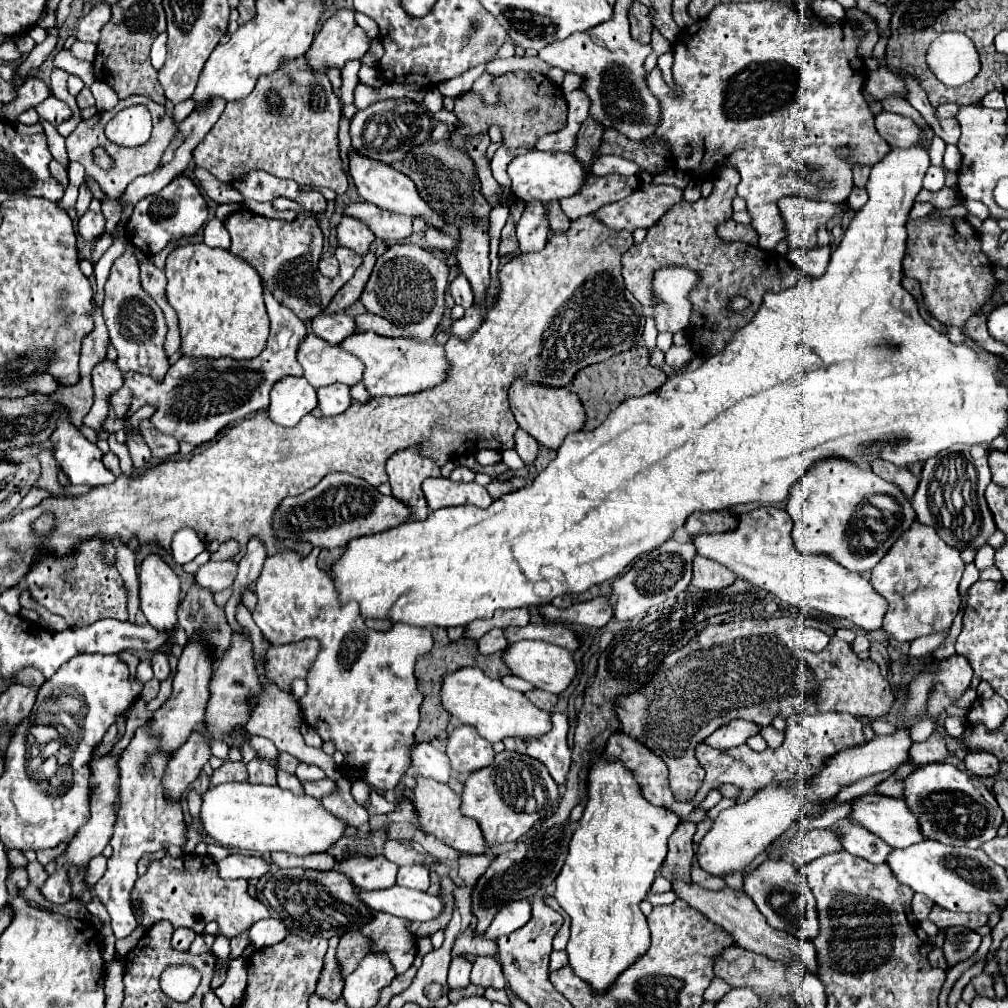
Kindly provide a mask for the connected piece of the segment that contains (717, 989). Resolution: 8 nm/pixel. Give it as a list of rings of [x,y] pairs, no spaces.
[[[715,977],[713,981],[711,981],[711,985],[707,987],[707,991],[703,993],[703,999],[705,1001],[711,1001],[711,1003],[715,1003],[715,1001],[719,1001],[725,993],[729,993],[731,991],[731,987],[723,981],[723,979],[719,979],[719,977]]]

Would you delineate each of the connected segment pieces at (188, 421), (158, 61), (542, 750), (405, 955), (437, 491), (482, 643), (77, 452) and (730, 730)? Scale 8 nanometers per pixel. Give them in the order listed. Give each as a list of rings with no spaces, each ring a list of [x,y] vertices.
[[[265,293],[265,305],[271,321],[267,347],[249,361],[237,361],[231,357],[181,357],[171,365],[167,375],[157,381],[151,375],[127,371],[121,389],[111,393],[111,407],[119,419],[131,417],[143,405],[155,405],[157,411],[151,417],[155,429],[165,435],[173,435],[177,441],[191,445],[209,443],[227,425],[255,413],[269,405],[269,391],[275,381],[285,375],[301,375],[303,369],[297,365],[295,353],[299,341],[305,337],[307,327],[291,309],[279,305],[271,293]]]
[[[161,33],[151,45],[151,63],[155,69],[161,69],[165,59],[167,59],[167,35]]]
[[[551,713],[551,725],[553,725],[553,729],[549,733],[539,735],[539,737],[525,737],[525,739],[521,739],[521,743],[523,743],[525,751],[531,757],[545,763],[551,777],[559,785],[563,785],[565,775],[571,765],[571,749],[567,745],[567,733],[569,733],[567,715]]]
[[[373,913],[371,921],[361,927],[361,933],[371,939],[369,953],[385,953],[395,967],[395,973],[405,973],[417,955],[417,939],[409,931],[409,923],[387,913]]]
[[[427,477],[423,481],[423,493],[431,509],[467,505],[467,503],[477,505],[477,507],[487,507],[493,501],[483,485],[477,485],[475,481],[457,483],[449,477],[447,479],[445,477]]]
[[[493,629],[491,633],[483,635],[483,637],[477,641],[477,645],[479,645],[479,651],[481,651],[483,655],[491,655],[491,653],[497,653],[497,651],[505,649],[505,647],[507,647],[507,639],[505,639],[505,635],[503,635],[501,629]]]
[[[57,409],[59,421],[57,429],[51,435],[53,453],[63,469],[63,473],[69,477],[71,485],[107,485],[115,481],[115,475],[105,469],[101,457],[101,449],[97,445],[91,445],[85,435],[71,423],[71,417],[67,409]]]
[[[735,719],[727,725],[723,725],[719,731],[711,733],[711,737],[707,737],[707,745],[713,745],[715,749],[731,749],[737,745],[743,745],[749,737],[761,733],[759,725],[753,725],[751,721],[741,721]]]

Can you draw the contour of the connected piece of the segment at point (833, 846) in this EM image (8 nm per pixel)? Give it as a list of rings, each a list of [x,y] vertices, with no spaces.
[[[813,829],[813,831],[807,831],[803,839],[787,845],[785,859],[789,859],[795,867],[803,869],[813,859],[841,849],[843,847],[839,845],[839,839],[831,829]]]

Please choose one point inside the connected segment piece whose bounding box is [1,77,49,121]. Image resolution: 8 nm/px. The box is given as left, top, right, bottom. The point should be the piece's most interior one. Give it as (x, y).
(33, 91)

